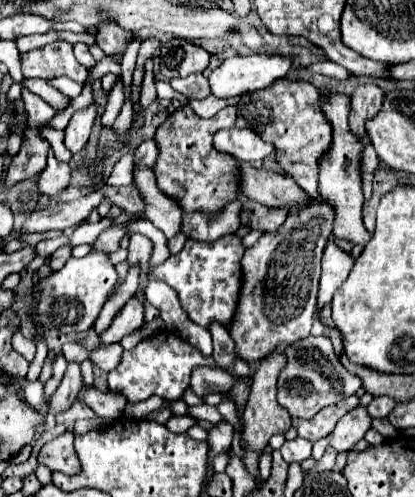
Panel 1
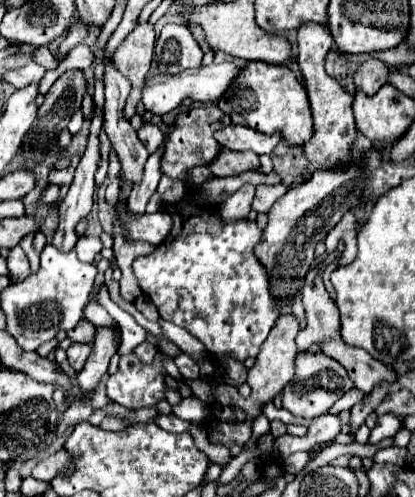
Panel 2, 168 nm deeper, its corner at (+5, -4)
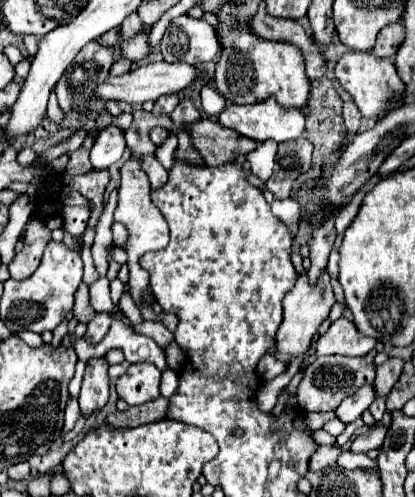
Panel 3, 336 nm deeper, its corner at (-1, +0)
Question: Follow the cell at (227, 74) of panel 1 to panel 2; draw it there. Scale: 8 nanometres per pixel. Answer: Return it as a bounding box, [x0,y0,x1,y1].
[143,63,241,115]

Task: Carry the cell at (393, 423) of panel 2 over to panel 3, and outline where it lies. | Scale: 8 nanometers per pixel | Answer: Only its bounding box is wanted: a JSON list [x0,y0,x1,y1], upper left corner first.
[349,427,387,453]

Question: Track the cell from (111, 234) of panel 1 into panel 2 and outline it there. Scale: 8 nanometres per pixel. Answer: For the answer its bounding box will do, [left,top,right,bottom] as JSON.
[127,147,163,217]

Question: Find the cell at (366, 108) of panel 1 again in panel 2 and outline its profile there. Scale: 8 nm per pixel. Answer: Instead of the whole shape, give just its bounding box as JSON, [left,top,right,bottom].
[355,59,387,95]

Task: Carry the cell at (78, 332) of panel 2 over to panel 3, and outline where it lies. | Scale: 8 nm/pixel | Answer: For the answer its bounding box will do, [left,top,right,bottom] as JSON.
[73,281,95,323]

